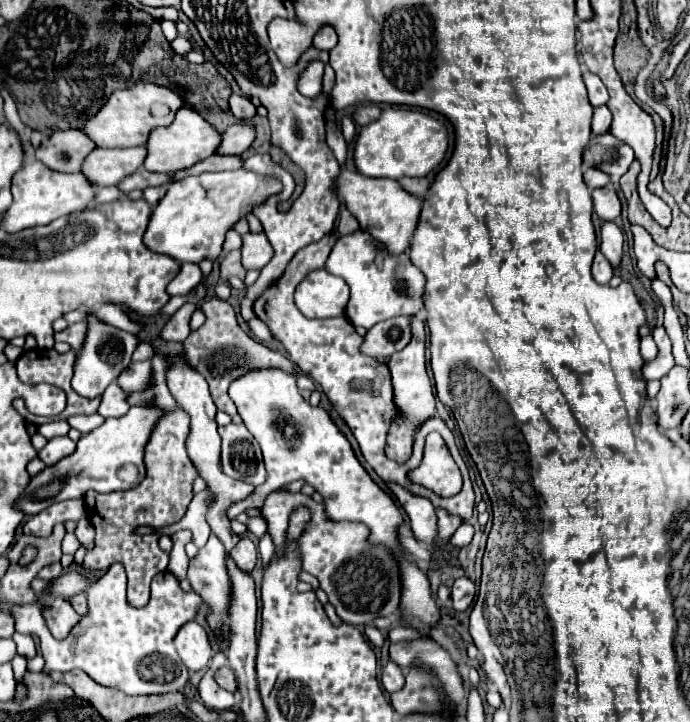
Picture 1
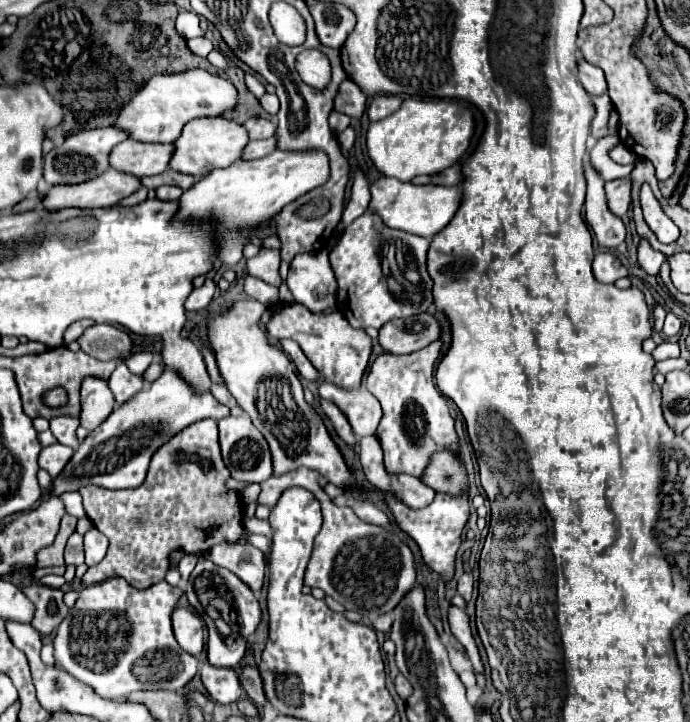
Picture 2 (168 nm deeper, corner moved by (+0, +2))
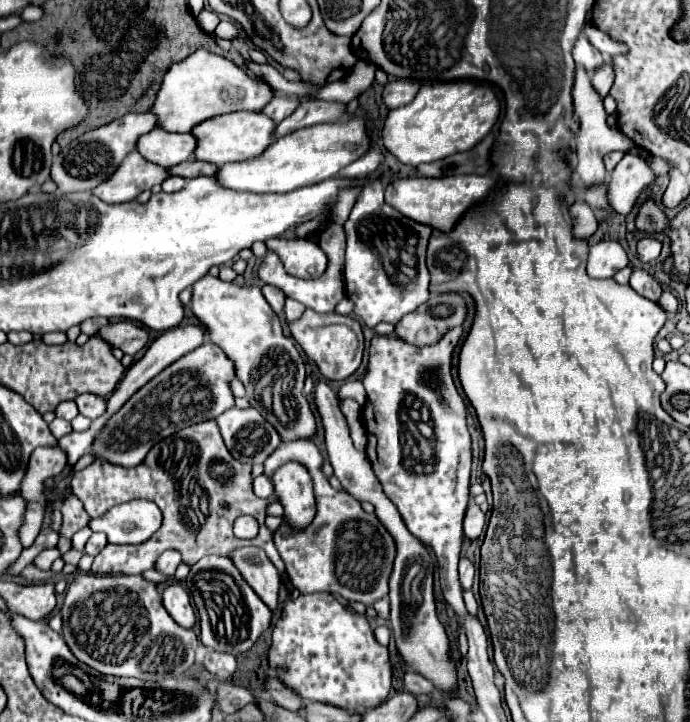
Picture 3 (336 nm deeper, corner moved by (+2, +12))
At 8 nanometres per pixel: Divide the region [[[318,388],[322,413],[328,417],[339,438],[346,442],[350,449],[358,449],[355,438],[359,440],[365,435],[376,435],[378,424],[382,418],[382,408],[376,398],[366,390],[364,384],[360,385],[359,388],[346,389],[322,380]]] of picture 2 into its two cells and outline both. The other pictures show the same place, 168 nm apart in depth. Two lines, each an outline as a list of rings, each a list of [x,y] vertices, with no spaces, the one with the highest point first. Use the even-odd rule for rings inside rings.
[[[322,380],[318,388],[319,399],[330,400],[346,414],[357,440],[365,435],[376,435],[382,408],[364,384],[359,388],[346,389]]]
[[[320,399],[320,408],[322,413],[325,414],[334,426],[335,432],[337,432],[339,438],[346,442],[351,448],[358,449],[351,423],[344,412],[338,408],[335,403],[330,400]]]

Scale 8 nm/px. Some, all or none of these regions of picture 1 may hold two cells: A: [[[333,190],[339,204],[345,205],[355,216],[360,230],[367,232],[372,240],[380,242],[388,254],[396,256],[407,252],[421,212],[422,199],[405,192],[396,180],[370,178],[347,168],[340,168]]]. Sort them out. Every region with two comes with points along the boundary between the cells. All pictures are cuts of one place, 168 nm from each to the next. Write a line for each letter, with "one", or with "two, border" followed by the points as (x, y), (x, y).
A: one

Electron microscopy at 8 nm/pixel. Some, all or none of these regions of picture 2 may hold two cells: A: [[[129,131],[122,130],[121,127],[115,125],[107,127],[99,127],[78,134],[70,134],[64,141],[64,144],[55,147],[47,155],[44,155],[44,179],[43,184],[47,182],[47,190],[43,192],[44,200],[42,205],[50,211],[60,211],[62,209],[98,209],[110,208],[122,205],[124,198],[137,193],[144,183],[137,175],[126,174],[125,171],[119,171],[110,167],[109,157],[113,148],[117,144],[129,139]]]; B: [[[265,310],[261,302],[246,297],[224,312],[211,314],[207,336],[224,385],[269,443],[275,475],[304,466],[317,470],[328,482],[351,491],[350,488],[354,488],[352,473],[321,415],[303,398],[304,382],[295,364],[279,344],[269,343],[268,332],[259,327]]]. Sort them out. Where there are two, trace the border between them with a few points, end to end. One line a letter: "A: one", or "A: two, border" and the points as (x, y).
A: two, border (110, 167), (91, 180), (80, 184), (54, 185), (47, 188)
B: one

